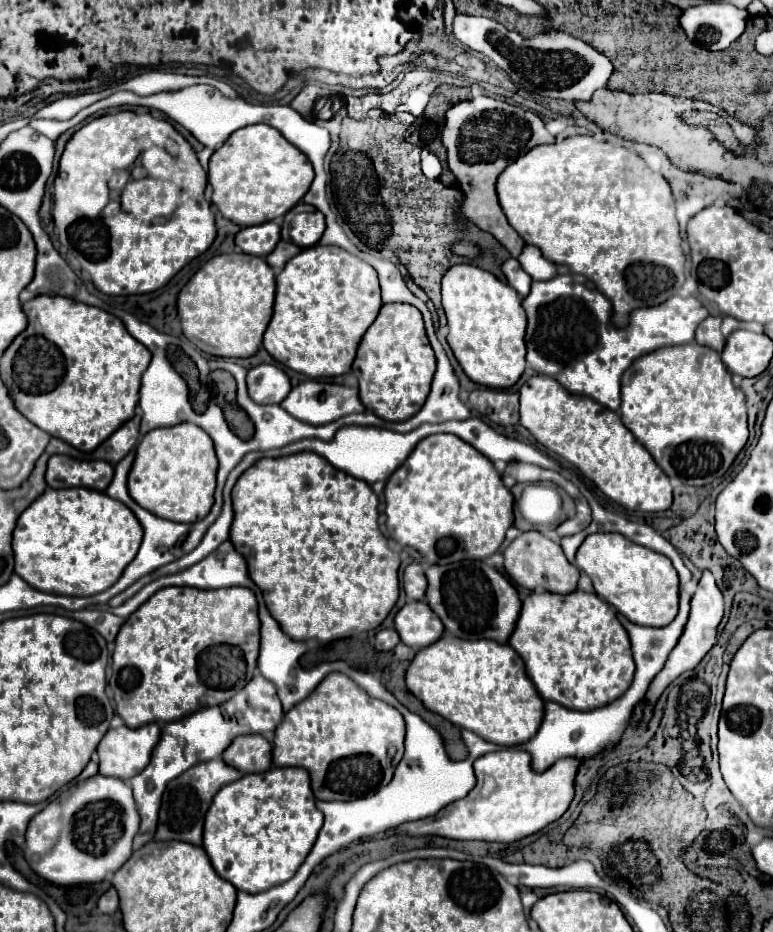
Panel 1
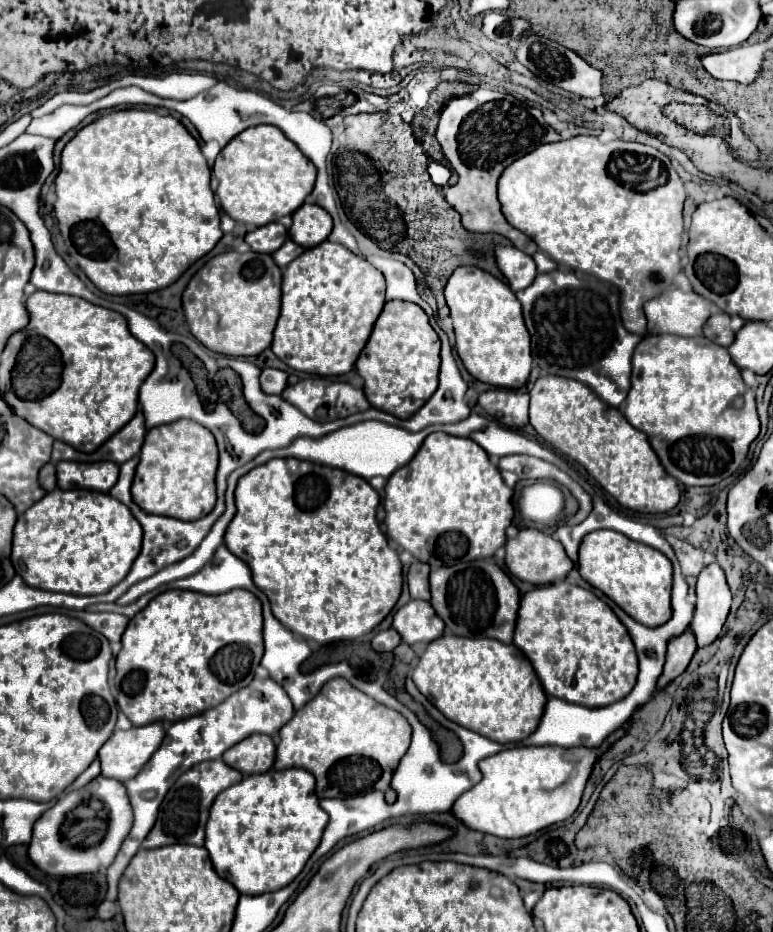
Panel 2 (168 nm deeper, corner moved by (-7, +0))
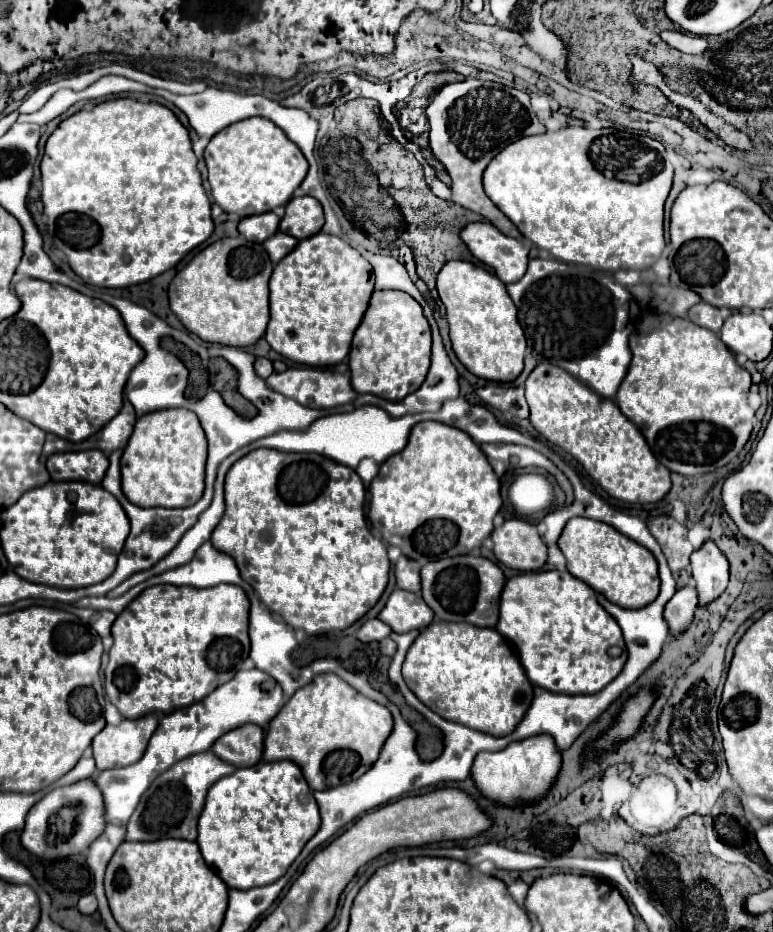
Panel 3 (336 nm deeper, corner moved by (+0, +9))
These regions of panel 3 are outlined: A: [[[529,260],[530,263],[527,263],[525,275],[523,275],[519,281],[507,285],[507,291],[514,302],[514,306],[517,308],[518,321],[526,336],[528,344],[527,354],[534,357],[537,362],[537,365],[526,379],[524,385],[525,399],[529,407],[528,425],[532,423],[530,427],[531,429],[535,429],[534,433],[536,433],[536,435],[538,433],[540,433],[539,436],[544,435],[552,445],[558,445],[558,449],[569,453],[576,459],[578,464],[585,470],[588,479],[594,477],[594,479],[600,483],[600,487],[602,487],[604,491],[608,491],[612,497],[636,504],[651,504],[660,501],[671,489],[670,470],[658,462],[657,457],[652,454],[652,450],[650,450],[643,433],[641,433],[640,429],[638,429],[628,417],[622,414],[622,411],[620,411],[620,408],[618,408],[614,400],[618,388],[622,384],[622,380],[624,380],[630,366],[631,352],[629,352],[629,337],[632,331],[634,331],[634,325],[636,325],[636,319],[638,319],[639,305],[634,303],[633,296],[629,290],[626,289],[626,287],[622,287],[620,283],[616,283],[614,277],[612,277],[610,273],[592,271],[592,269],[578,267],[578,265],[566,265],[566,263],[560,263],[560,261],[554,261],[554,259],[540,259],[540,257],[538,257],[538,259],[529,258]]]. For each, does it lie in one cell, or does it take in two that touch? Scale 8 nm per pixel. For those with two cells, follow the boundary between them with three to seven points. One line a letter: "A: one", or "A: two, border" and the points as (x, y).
A: two, border (537, 364), (546, 362), (560, 366), (579, 378), (601, 396), (613, 399)

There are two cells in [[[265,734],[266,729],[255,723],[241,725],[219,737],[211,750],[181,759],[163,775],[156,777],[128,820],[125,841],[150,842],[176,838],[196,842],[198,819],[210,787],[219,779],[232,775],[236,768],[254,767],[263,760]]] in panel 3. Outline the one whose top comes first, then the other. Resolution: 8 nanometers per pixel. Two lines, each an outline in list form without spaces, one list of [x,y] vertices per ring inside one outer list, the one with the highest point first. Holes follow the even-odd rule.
[[[247,723],[224,733],[211,747],[219,759],[233,767],[254,767],[263,760],[266,729]]]
[[[212,750],[181,759],[163,775],[156,777],[150,788],[142,795],[140,804],[128,820],[125,841],[150,842],[176,838],[196,842],[198,819],[210,787],[219,779],[232,775],[236,768],[231,763],[219,759]]]

